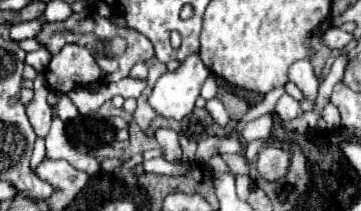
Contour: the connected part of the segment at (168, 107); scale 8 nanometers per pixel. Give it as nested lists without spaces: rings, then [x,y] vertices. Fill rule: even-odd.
[[[189,55],[189,59],[181,61],[177,71],[167,71],[159,77],[149,103],[163,117],[183,119],[193,111],[207,77],[209,69],[203,65],[199,55]]]

